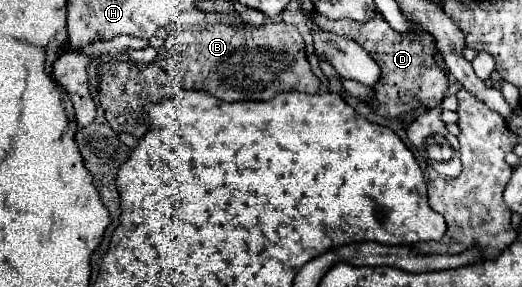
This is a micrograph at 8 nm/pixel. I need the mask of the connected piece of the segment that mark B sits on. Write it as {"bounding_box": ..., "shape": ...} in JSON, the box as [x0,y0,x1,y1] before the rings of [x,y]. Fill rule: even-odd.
{"bounding_box":[99,22,319,138],"shape":[[[269,22],[263,28],[245,26],[241,32],[235,32],[229,24],[215,24],[203,30],[193,32],[171,32],[165,38],[163,48],[159,48],[153,62],[121,62],[115,60],[111,64],[103,64],[99,98],[105,110],[105,118],[111,128],[119,132],[129,132],[141,138],[147,128],[143,106],[151,102],[163,102],[165,98],[173,98],[177,88],[181,90],[207,90],[215,98],[237,102],[237,100],[269,100],[279,92],[319,92],[319,78],[313,74],[305,40],[293,24],[285,22]],[[121,100],[131,102],[131,106],[139,108],[139,116],[133,116]]]}

